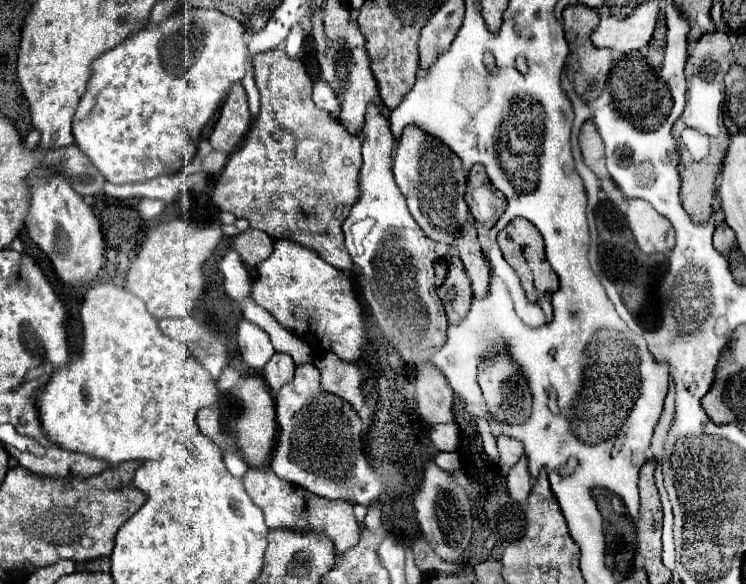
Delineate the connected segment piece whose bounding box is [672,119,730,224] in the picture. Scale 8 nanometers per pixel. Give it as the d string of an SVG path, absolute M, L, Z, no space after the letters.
M679 119L673 126L672 135L676 140L678 151L680 154L680 164L678 164L678 174L682 180L682 188L680 188L680 200L684 210L688 212L688 216L692 218L692 222L700 224L706 222L712 216L712 200L716 194L716 178L722 172L722 160L726 156L728 144L730 144L730 136L725 126L722 126L720 136L712 138L712 146L710 146L710 154L701 160L694 159L694 156L687 151L681 143L680 137L682 131L686 128L685 124Z

